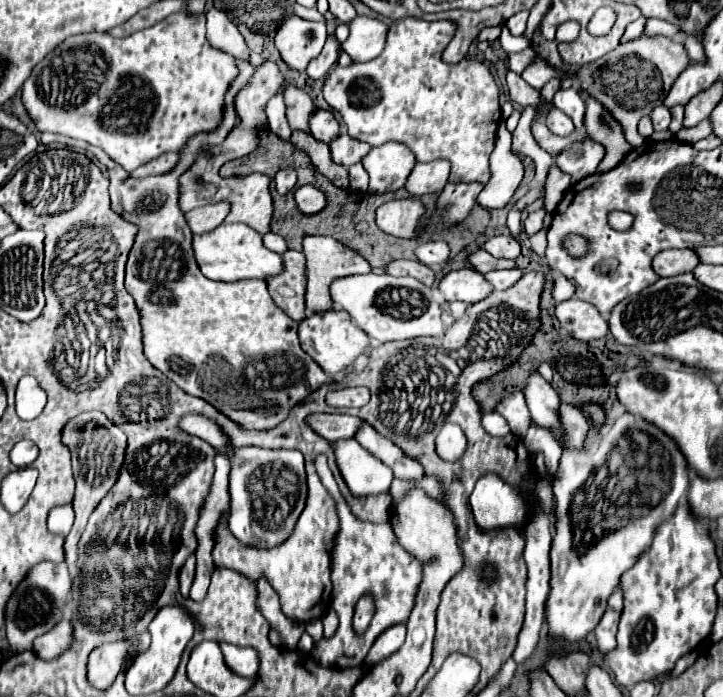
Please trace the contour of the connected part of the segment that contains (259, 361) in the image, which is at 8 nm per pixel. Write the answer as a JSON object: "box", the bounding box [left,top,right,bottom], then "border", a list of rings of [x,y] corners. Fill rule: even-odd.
{"box":[98,57,332,429],"border":[[[236,57],[236,67],[238,79],[234,79],[226,91],[220,125],[214,131],[194,135],[186,147],[178,151],[180,159],[176,153],[162,153],[132,171],[132,177],[104,155],[102,149],[98,149],[98,161],[108,169],[112,211],[138,225],[126,261],[126,291],[134,297],[140,311],[146,359],[180,389],[212,403],[246,429],[272,429],[306,393],[332,379],[306,357],[298,345],[298,323],[276,307],[268,295],[266,281],[244,279],[222,283],[206,279],[200,273],[190,249],[192,231],[186,225],[184,213],[178,209],[178,177],[182,171],[194,163],[202,145],[222,143],[226,133],[234,127],[234,97],[254,73],[254,67],[240,57]]]}

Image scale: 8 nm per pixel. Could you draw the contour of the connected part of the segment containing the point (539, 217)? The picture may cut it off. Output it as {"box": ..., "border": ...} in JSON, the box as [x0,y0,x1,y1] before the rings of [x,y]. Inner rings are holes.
{"box":[524,207,546,237],"border":[[[540,207],[538,211],[532,211],[532,213],[526,217],[526,221],[524,221],[524,233],[526,233],[528,237],[530,237],[532,233],[536,233],[536,231],[542,227],[544,215],[546,215],[546,209]]]}

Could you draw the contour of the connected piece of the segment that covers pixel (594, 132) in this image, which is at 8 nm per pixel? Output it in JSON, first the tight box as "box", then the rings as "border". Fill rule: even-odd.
{"box":[584,97,630,173],"border":[[[586,97],[586,119],[584,127],[590,135],[590,139],[602,143],[606,147],[606,157],[602,159],[602,165],[598,165],[598,173],[606,173],[614,169],[630,151],[630,145],[626,145],[626,139],[622,137],[622,127],[598,105],[592,101],[592,97]]]}

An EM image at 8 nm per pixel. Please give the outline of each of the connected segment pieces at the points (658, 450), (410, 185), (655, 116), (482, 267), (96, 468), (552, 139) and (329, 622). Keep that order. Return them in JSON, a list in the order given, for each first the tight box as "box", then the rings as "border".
[{"box":[546,413,688,641],"border":[[[632,413],[616,419],[594,453],[578,449],[562,453],[554,477],[558,523],[550,549],[552,589],[546,603],[546,625],[552,637],[578,641],[598,625],[622,573],[650,549],[658,525],[670,519],[686,493],[688,463],[676,441]]]},{"box":[404,159,450,197],"border":[[[436,159],[430,163],[416,163],[404,187],[414,197],[420,197],[426,193],[438,193],[446,185],[448,173],[450,173],[450,163],[446,159]]]},{"box":[652,105,670,131],"border":[[[658,105],[652,111],[652,123],[654,123],[654,131],[668,131],[670,125],[670,111],[666,105]]]},{"box":[468,249,514,273],"border":[[[478,249],[478,251],[470,253],[470,255],[468,255],[468,263],[470,263],[476,271],[480,271],[480,273],[486,273],[486,271],[492,271],[492,269],[514,267],[514,260],[492,257],[492,255],[486,253],[484,249]]]},{"box":[62,411,126,563],"border":[[[84,411],[70,419],[64,429],[62,429],[62,443],[70,449],[72,453],[72,471],[76,479],[76,495],[74,495],[74,513],[76,521],[70,531],[70,535],[64,541],[64,555],[66,563],[76,563],[78,559],[78,539],[84,533],[86,521],[98,501],[108,493],[108,489],[114,485],[118,469],[122,465],[124,457],[124,447],[126,447],[126,435],[102,413],[102,411]]]},{"box":[532,121,586,153],"border":[[[542,121],[532,123],[532,135],[534,135],[536,143],[538,143],[544,151],[548,151],[548,153],[560,153],[562,149],[568,149],[570,145],[586,139],[586,133],[584,133],[584,131],[574,131],[574,133],[568,135],[568,137],[552,135]]]},{"box":[322,609,338,639],"border":[[[326,609],[326,613],[322,615],[322,625],[324,625],[324,637],[330,639],[338,627],[338,617],[334,609]]]}]

